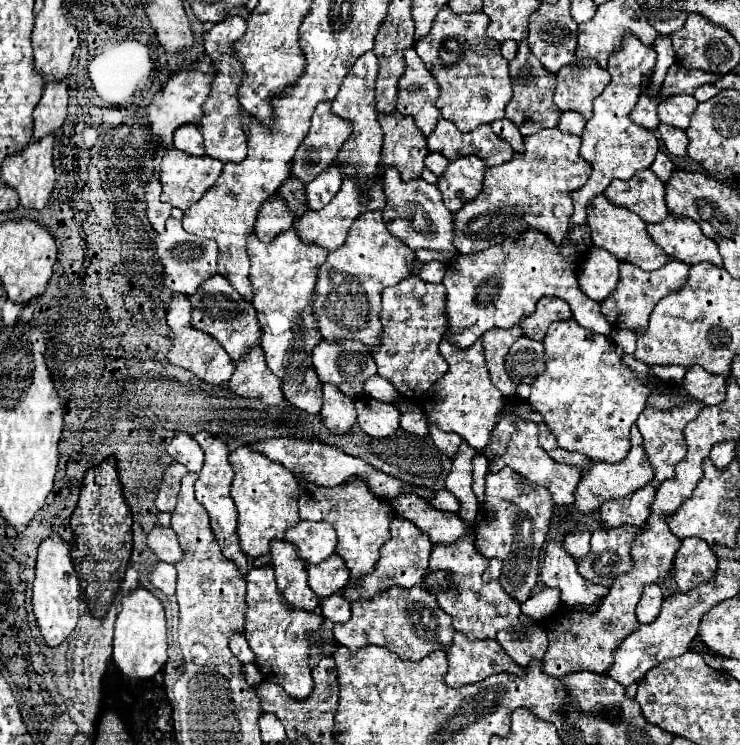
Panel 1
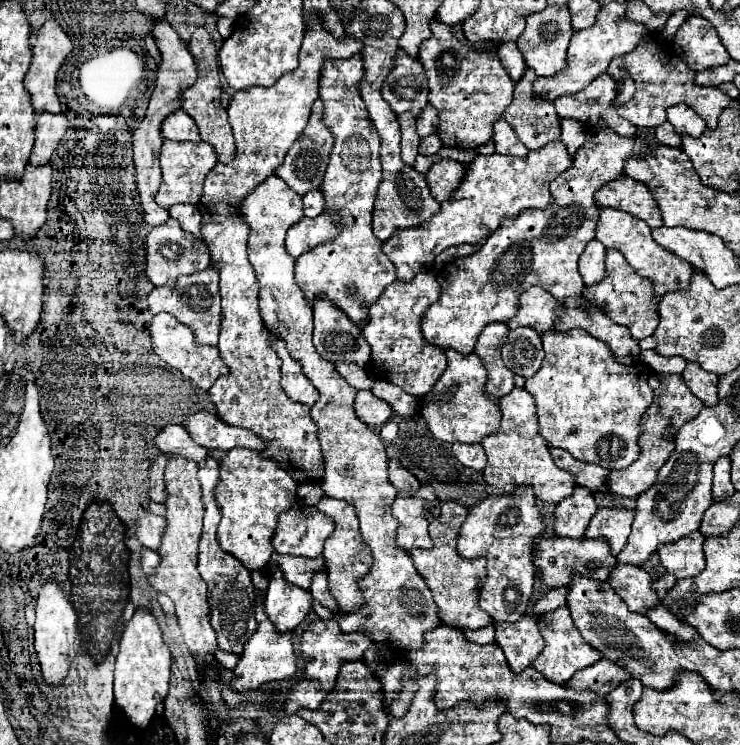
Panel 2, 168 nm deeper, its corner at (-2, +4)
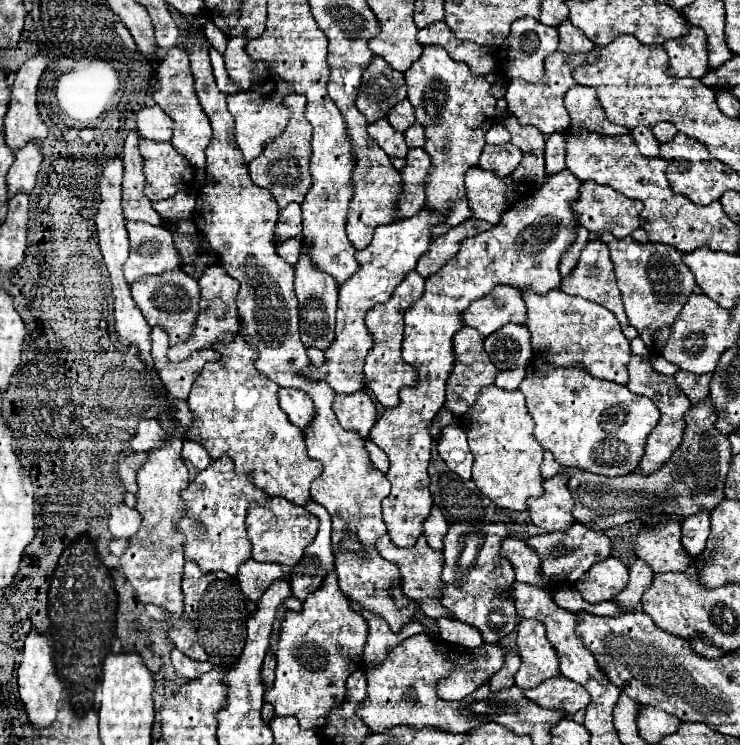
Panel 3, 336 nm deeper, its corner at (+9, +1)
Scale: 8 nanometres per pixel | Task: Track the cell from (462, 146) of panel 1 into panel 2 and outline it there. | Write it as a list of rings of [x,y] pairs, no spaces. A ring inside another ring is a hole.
[[[427,106],[423,112],[421,112],[421,116],[417,118],[417,132],[419,132],[419,136],[421,138],[427,138],[427,136],[431,136],[431,134],[439,134],[437,130],[439,130],[439,116],[437,116],[439,112],[435,112],[435,106]]]

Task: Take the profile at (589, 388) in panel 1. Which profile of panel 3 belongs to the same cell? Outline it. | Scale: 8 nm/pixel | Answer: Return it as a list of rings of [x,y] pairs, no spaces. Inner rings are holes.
[[[530,363],[520,391],[526,395],[526,407],[534,419],[534,437],[542,447],[552,451],[554,459],[564,467],[576,467],[606,477],[620,477],[638,469],[648,433],[660,419],[658,407],[648,397],[634,395],[624,385],[594,379],[580,369],[548,369],[544,363]]]

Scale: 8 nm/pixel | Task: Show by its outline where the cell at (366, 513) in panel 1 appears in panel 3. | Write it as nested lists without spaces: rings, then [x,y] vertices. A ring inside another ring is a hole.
[[[330,573],[324,581],[324,587],[314,591],[304,603],[302,611],[286,611],[280,623],[280,639],[276,649],[276,679],[272,689],[264,693],[264,701],[272,703],[276,715],[280,717],[296,717],[300,727],[304,729],[320,729],[326,723],[328,713],[346,697],[346,679],[356,669],[362,669],[362,653],[368,637],[366,621],[350,609],[346,595],[338,587],[336,573]]]

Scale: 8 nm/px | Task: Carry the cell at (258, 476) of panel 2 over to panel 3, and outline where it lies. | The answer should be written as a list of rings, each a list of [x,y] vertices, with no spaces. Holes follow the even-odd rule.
[[[230,457],[212,461],[212,467],[198,473],[198,477],[182,491],[186,515],[176,523],[176,531],[184,535],[184,557],[194,561],[206,573],[224,571],[236,575],[238,567],[248,561],[252,545],[246,535],[246,509],[252,501],[264,503],[268,495],[254,487],[252,475],[238,475]]]

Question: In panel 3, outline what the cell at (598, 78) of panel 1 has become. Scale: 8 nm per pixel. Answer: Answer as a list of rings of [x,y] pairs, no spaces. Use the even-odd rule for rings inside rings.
[[[574,85],[566,97],[564,97],[568,115],[572,119],[572,125],[580,125],[588,131],[596,131],[602,135],[626,135],[628,129],[616,123],[610,123],[604,115],[604,109],[596,97],[596,91],[592,87]]]

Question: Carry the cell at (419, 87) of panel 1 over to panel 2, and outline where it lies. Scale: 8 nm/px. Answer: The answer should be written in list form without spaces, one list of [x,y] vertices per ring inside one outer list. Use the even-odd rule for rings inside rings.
[[[397,52],[397,64],[383,84],[383,98],[389,102],[395,114],[411,112],[419,116],[429,104],[427,74],[417,58],[407,56],[407,52]]]

